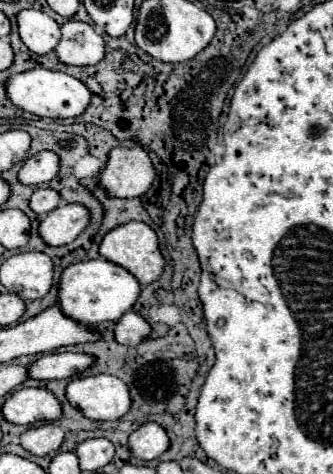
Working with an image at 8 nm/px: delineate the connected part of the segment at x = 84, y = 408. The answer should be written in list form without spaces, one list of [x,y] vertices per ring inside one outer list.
[[[114,375],[76,377],[66,387],[66,399],[94,421],[116,421],[130,409],[128,387]]]

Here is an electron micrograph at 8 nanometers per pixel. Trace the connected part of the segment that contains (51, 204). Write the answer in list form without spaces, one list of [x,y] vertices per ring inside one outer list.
[[[36,189],[32,193],[32,197],[30,197],[30,209],[34,213],[38,213],[40,217],[50,213],[52,209],[56,209],[60,203],[62,203],[60,195],[56,191],[52,191],[52,189]]]

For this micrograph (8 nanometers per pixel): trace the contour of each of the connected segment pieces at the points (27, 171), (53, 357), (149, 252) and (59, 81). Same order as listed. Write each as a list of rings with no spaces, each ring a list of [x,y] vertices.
[[[40,151],[32,157],[28,157],[18,171],[18,181],[22,185],[42,185],[50,181],[58,173],[58,157],[52,151]]]
[[[48,353],[28,365],[28,377],[46,379],[68,379],[92,365],[92,357],[84,353]]]
[[[130,221],[130,223],[118,225],[112,231],[108,231],[104,235],[98,251],[104,259],[108,259],[108,261],[124,267],[126,271],[130,271],[138,279],[140,285],[150,285],[152,281],[156,281],[162,273],[162,267],[164,267],[164,257],[158,249],[156,233],[146,223],[140,223],[140,221]]]
[[[44,67],[24,71],[24,73],[18,73],[16,77],[10,77],[6,83],[6,93],[16,107],[20,107],[28,113],[34,113],[38,117],[50,117],[50,119],[80,117],[88,109],[90,99],[92,99],[90,89],[82,81],[78,81],[76,77],[70,77],[66,73],[50,71]]]

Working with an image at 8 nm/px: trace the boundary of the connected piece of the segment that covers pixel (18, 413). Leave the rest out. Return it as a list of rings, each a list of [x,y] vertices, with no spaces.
[[[24,387],[14,391],[4,407],[2,415],[14,425],[32,425],[38,421],[56,421],[62,415],[62,407],[54,393],[40,387]]]

